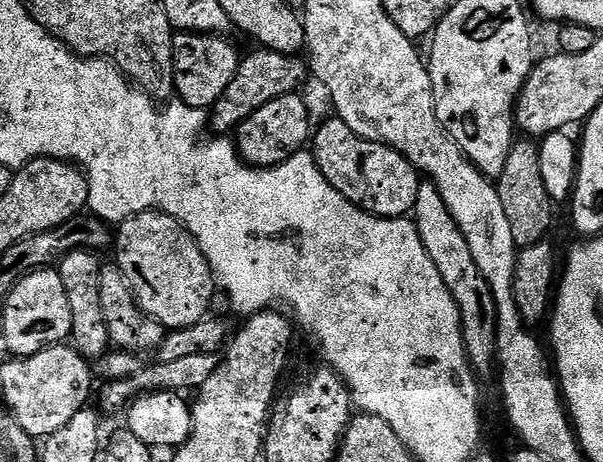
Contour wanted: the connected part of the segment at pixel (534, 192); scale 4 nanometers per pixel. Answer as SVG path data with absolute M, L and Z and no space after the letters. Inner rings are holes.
M514 141L513 147L509 149L507 164L503 164L503 172L496 179L495 185L499 200L503 200L503 212L507 212L507 220L511 223L511 236L518 248L546 241L550 237L549 229L553 226L555 203L547 196L547 188L543 184L543 171L539 169L539 146L536 141Z

